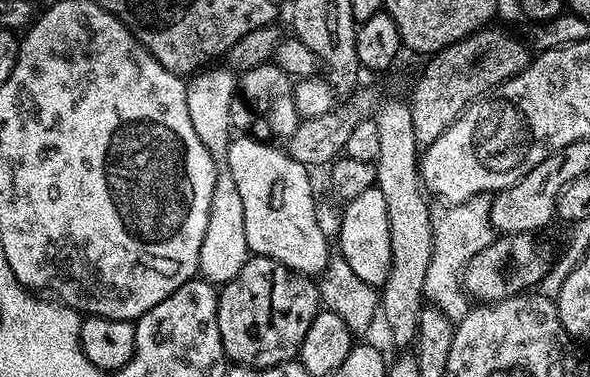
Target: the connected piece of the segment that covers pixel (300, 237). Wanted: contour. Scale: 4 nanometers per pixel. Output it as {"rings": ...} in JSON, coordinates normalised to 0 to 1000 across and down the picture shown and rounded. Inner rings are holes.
{"rings":[[[397,361],[385,401],[393,472],[412,533],[412,594],[422,671],[466,687],[519,729],[549,727],[561,679],[558,639],[537,589],[525,451],[493,422],[481,393],[447,385],[429,363]]]}

